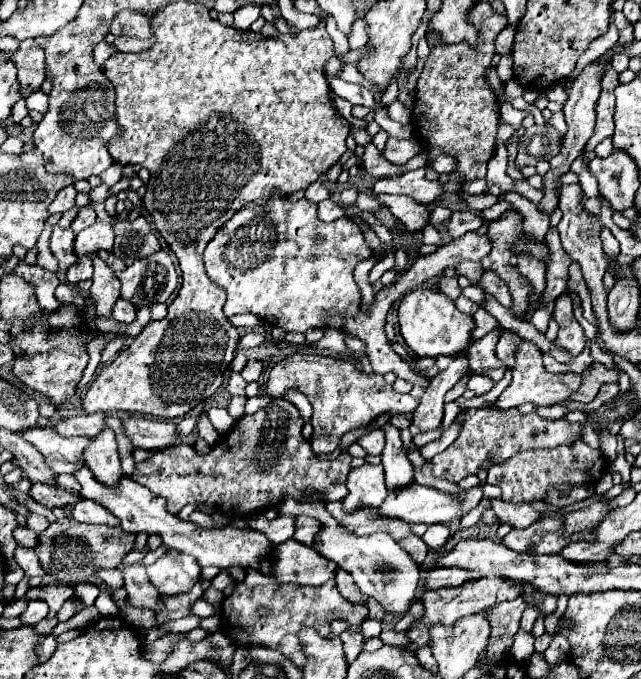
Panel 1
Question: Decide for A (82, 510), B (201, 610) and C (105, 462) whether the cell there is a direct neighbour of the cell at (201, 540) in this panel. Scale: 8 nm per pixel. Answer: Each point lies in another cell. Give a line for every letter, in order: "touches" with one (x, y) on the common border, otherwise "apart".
A: touches (106, 509)
B: apart
C: touches (97, 479)

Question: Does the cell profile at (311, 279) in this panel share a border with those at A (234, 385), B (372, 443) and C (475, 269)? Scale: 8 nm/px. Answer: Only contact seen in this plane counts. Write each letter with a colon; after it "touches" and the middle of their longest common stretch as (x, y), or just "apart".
A: apart
B: apart
C: touches (467, 261)

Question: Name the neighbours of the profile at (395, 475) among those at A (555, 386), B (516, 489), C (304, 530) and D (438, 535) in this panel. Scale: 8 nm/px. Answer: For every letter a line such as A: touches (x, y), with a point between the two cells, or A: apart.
A: apart
B: apart
C: apart
D: apart

